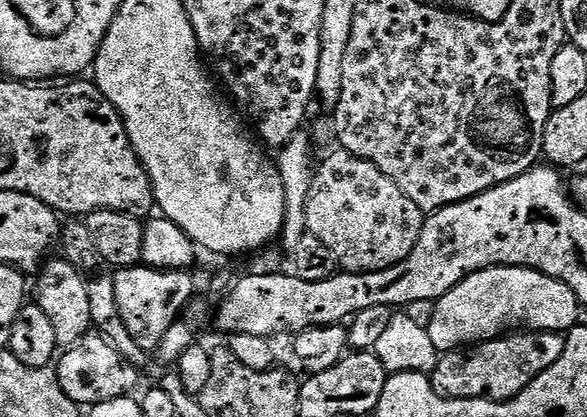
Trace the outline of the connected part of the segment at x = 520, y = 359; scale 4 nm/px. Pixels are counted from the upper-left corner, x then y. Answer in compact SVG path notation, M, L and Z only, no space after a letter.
M514 332L455 352L444 353L432 370L433 388L448 400L510 400L543 370L555 366L563 354L565 336L560 332Z

